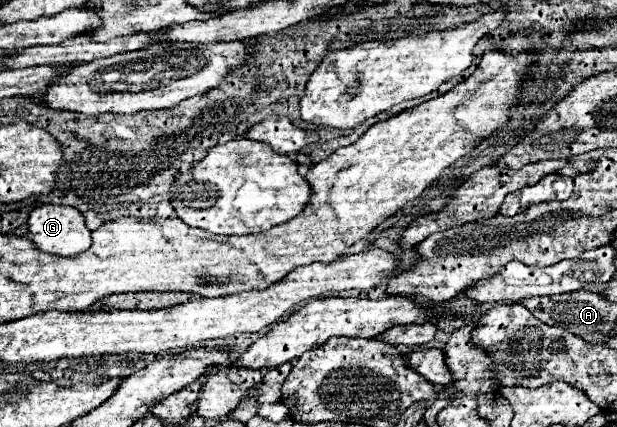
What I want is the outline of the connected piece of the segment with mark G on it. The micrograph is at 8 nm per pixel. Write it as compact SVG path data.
M40 204L30 212L28 218L28 238L40 248L42 252L50 254L60 254L60 256L74 256L84 252L90 246L90 230L84 224L84 216L64 204Z

